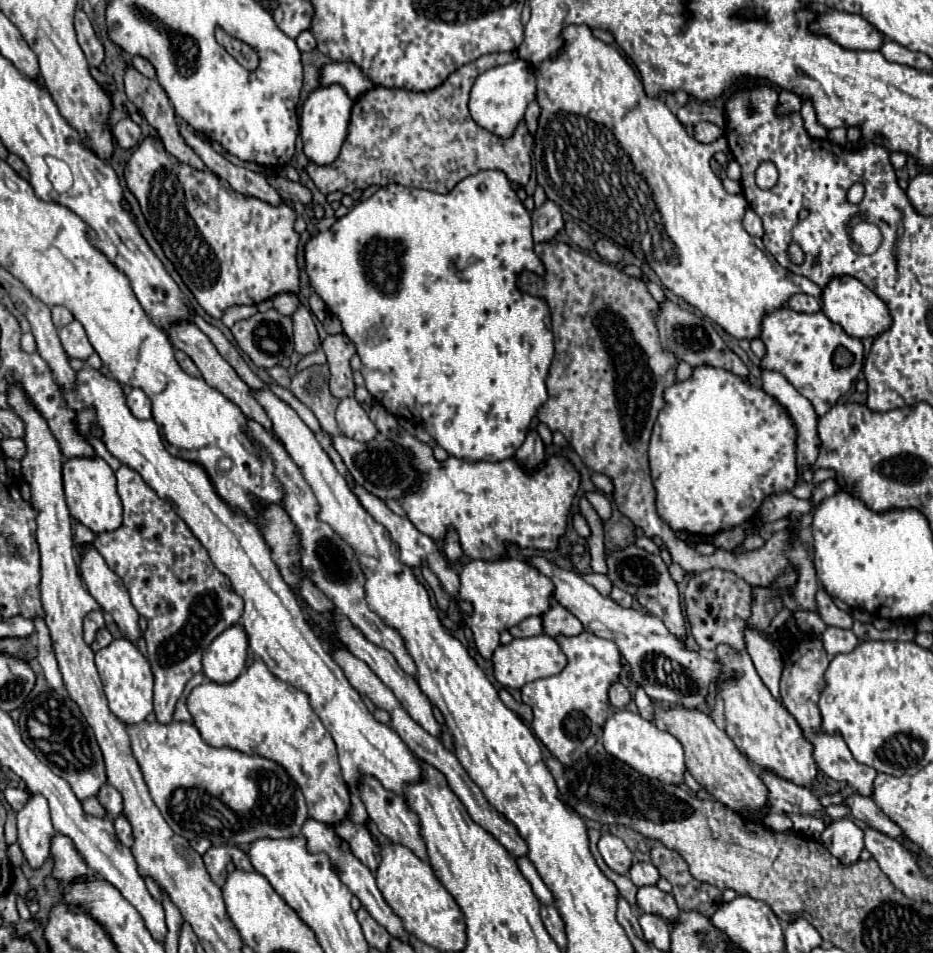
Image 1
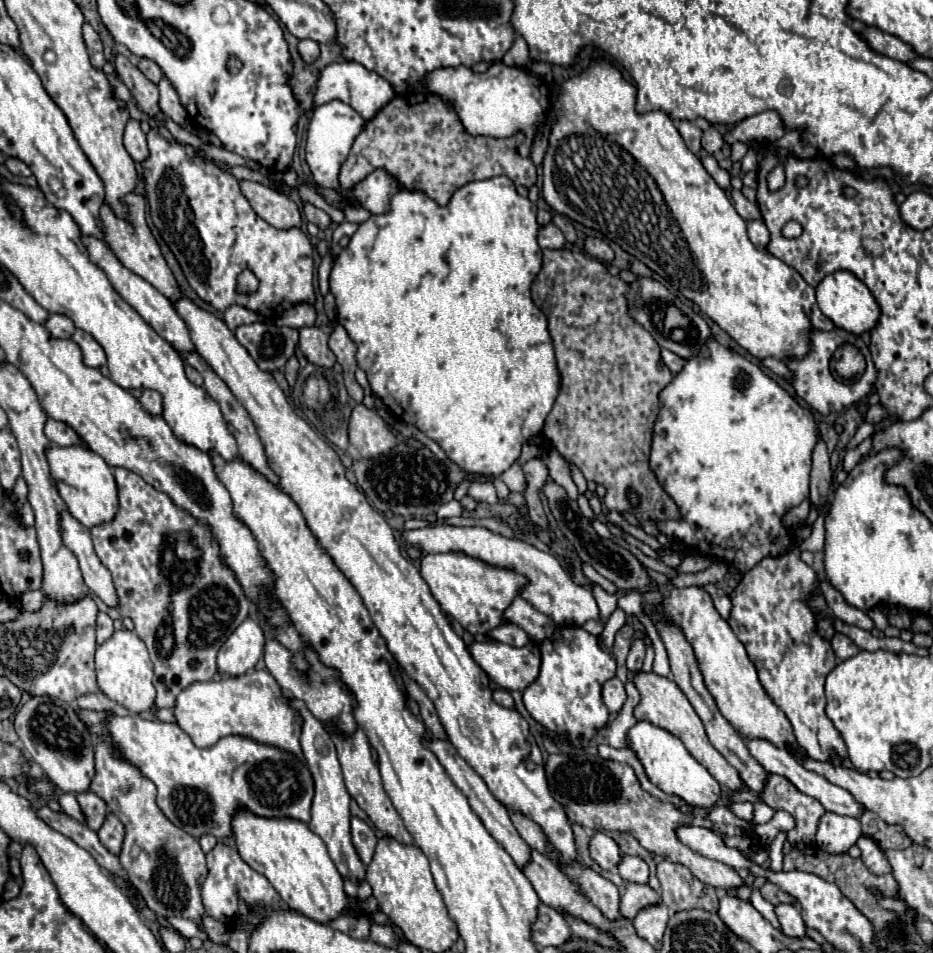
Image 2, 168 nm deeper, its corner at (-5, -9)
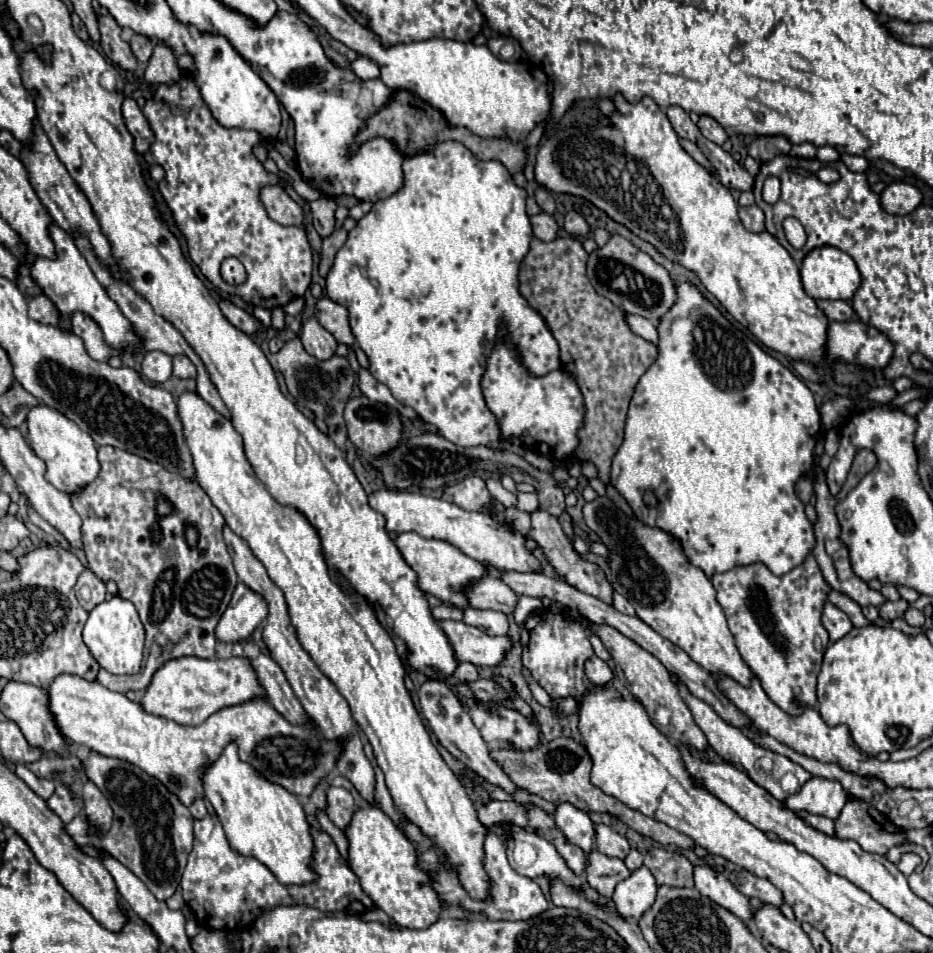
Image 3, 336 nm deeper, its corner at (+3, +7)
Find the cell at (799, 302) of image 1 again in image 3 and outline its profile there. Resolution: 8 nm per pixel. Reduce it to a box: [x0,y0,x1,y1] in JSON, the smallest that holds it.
[816,300,854,322]

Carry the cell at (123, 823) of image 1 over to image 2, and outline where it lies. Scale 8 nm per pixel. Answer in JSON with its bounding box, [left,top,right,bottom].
[98,812,124,856]

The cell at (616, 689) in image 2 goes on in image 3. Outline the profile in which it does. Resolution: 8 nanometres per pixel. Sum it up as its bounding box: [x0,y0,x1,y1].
[584,656,614,688]

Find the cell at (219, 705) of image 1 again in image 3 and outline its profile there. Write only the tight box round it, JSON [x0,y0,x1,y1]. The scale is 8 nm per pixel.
[142,656,266,726]

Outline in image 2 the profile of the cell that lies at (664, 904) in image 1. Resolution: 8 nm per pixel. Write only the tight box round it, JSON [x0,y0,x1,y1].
[620,882,660,920]

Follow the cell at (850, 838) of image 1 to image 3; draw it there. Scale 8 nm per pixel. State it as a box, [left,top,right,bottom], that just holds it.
[784,778,848,820]

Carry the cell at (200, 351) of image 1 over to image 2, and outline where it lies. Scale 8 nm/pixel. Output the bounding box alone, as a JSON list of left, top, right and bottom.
[82,234,194,350]

